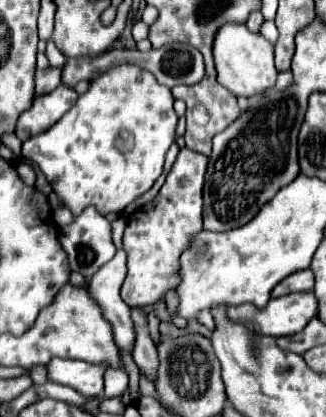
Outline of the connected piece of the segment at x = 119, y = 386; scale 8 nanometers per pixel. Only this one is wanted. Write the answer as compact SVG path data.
M108 369L104 373L104 397L116 397L128 387L128 375L124 371Z

